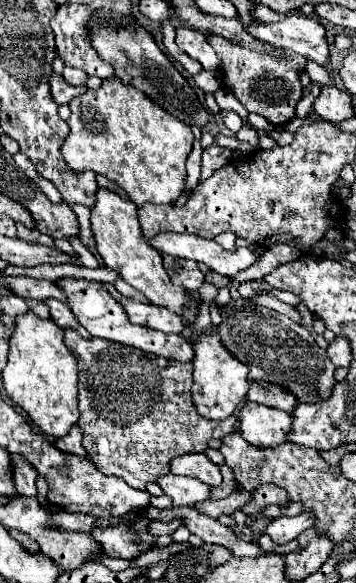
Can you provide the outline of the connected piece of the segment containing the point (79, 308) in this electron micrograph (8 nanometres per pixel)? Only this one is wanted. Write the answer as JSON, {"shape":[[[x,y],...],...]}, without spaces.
{"shape":[[[59,278],[59,280],[55,280],[55,284],[67,296],[67,306],[71,308],[73,316],[79,320],[81,326],[85,326],[91,332],[91,336],[113,340],[113,342],[119,342],[125,346],[133,346],[143,352],[163,356],[163,358],[175,360],[175,362],[193,360],[193,356],[195,356],[193,346],[187,344],[187,340],[181,334],[165,334],[165,332],[155,332],[151,328],[131,324],[127,320],[127,314],[123,312],[123,308],[119,308],[119,304],[115,304],[115,300],[111,300],[111,294],[107,292],[103,282],[91,282],[91,280],[79,280],[79,278]]]}

